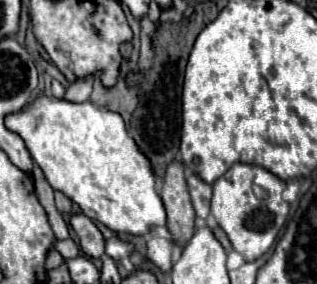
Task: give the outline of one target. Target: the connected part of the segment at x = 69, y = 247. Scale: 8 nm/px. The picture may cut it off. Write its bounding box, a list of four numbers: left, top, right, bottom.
[56,238,80,258]

